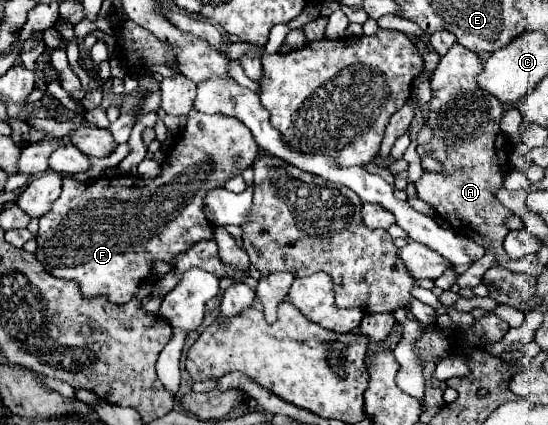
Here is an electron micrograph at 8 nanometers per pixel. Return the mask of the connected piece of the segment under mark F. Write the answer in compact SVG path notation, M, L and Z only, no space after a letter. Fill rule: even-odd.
M193 109L187 115L187 125L177 135L177 143L175 147L171 147L157 177L145 179L115 175L101 177L95 183L85 185L75 181L73 175L67 175L59 199L51 205L51 211L39 219L39 247L35 255L49 273L61 279L77 281L85 297L107 297L113 303L125 303L135 295L139 283L149 277L153 263L171 263L173 257L189 251L195 243L213 239L213 225L203 213L207 193L215 187L223 187L231 177L251 167L257 155L259 147L253 141L249 129L241 125L241 121L225 117L221 113L207 115Z

